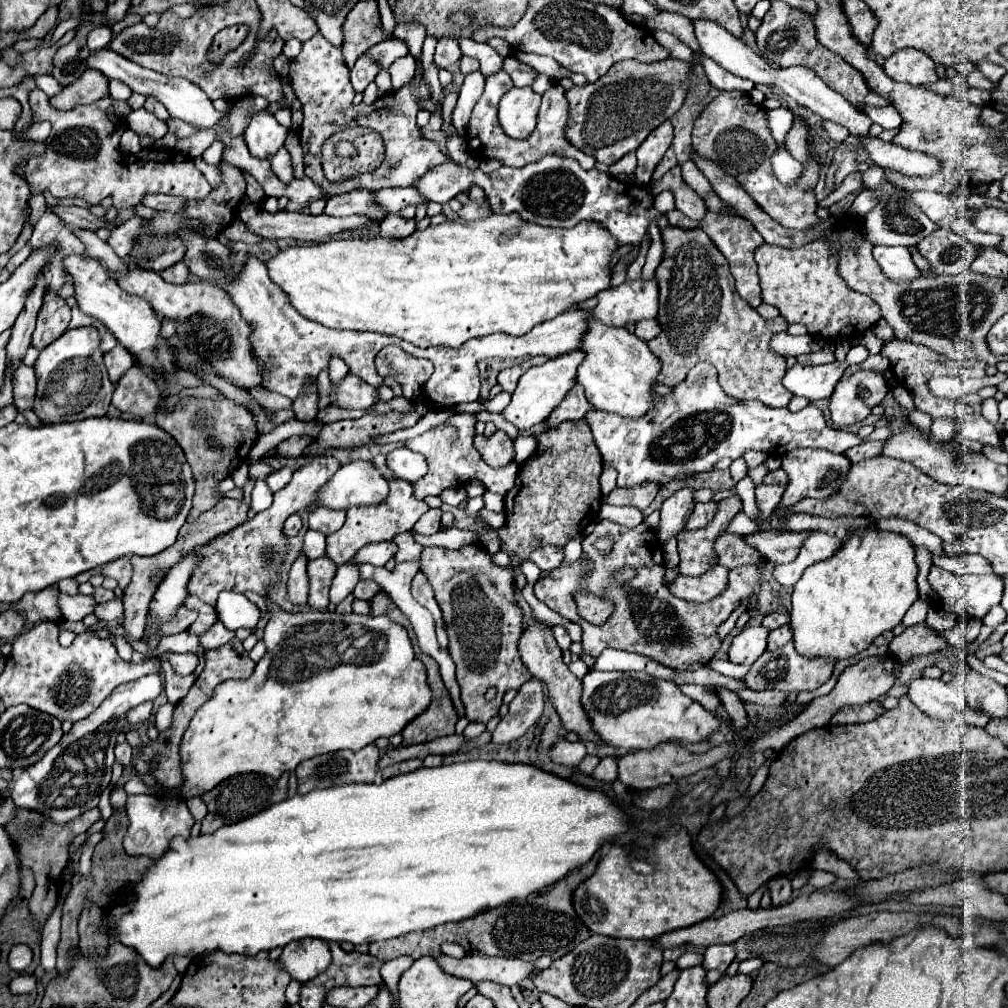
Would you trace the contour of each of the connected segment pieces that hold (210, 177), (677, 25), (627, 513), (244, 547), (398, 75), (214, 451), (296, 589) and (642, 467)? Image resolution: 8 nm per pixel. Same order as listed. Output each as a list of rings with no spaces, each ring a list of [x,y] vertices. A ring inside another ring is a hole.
[[[201,157],[195,159],[195,165],[201,169],[201,173],[203,173],[203,175],[207,177],[207,181],[213,185],[213,189],[217,189],[217,187],[223,183],[223,179],[221,179],[221,171],[219,171],[217,165],[207,165]]]
[[[655,11],[655,15],[645,17],[643,23],[649,29],[663,29],[675,37],[679,37],[685,45],[689,45],[693,51],[699,49],[699,45],[695,43],[695,35],[691,33],[691,23],[685,15],[679,13],[669,13],[669,11]]]
[[[601,505],[601,519],[609,519],[613,523],[625,525],[625,527],[637,527],[643,521],[643,513],[637,507],[615,507],[615,505]]]
[[[315,455],[311,457],[303,467],[299,467],[293,473],[293,479],[273,495],[273,505],[261,513],[257,513],[253,519],[245,521],[243,525],[231,529],[231,533],[223,533],[215,539],[211,539],[209,545],[201,547],[203,561],[199,569],[195,569],[195,575],[189,581],[189,593],[197,595],[201,601],[215,605],[219,591],[255,591],[259,595],[269,593],[269,585],[275,583],[275,575],[281,563],[281,557],[287,547],[287,537],[283,535],[283,523],[289,515],[301,511],[307,507],[311,499],[315,499],[319,487],[327,483],[327,479],[341,467],[341,463],[329,455]]]
[[[405,55],[405,57],[399,57],[391,67],[389,67],[389,73],[391,73],[391,83],[393,83],[393,91],[399,91],[403,85],[407,85],[413,75],[415,75],[415,59],[411,55]]]
[[[189,397],[177,403],[169,415],[157,415],[157,425],[165,429],[181,445],[187,463],[193,469],[195,495],[193,495],[193,507],[187,517],[187,521],[193,523],[203,511],[211,509],[211,503],[219,501],[219,493],[215,491],[217,481],[231,475],[231,471],[237,467],[229,463],[239,463],[243,457],[247,457],[249,449],[253,447],[257,439],[255,417],[243,405],[237,405],[231,399]]]
[[[299,555],[297,561],[291,567],[289,581],[287,581],[289,601],[293,605],[305,605],[307,603],[307,591],[309,591],[309,583],[307,583],[307,559],[303,559],[303,555]]]
[[[699,361],[689,371],[687,379],[673,389],[673,397],[657,399],[653,411],[643,419],[619,419],[619,415],[597,409],[587,411],[585,419],[601,451],[603,465],[617,471],[617,487],[641,485],[645,481],[665,485],[677,475],[711,471],[719,459],[739,459],[747,451],[783,455],[793,449],[813,447],[843,453],[863,443],[857,433],[831,429],[815,405],[791,413],[789,409],[773,409],[763,403],[729,397],[717,383],[715,367],[705,361]]]

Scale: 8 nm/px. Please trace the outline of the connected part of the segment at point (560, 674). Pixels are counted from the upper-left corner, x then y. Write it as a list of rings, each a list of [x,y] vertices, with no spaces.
[[[533,619],[529,623],[529,627],[523,631],[521,639],[519,639],[519,655],[521,655],[523,663],[527,665],[529,673],[547,685],[551,703],[555,705],[555,709],[557,709],[557,713],[559,713],[559,717],[563,721],[563,727],[567,731],[577,733],[581,741],[599,741],[599,737],[591,731],[591,723],[587,723],[587,715],[583,715],[583,707],[579,703],[581,679],[577,679],[567,669],[567,665],[563,663],[563,653],[561,653],[559,647],[555,647],[555,639],[553,639],[551,629],[553,629],[551,625],[545,625],[539,619]]]

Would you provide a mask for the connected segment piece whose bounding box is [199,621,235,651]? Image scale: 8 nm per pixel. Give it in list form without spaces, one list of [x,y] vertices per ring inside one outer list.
[[[217,621],[207,633],[203,633],[203,635],[199,637],[199,643],[201,643],[201,647],[207,651],[207,649],[217,649],[217,647],[229,643],[231,637],[235,637],[235,633],[229,631],[229,629],[225,629],[223,623]]]

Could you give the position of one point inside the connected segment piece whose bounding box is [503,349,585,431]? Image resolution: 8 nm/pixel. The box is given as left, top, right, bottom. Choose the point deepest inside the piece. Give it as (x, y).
(542, 388)

